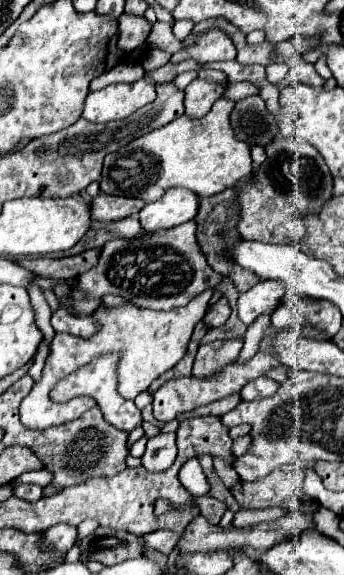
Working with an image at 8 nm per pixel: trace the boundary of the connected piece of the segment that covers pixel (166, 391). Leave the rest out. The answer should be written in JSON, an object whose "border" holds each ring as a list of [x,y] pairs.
{"border":[[[258,352],[248,364],[230,364],[226,366],[218,376],[212,376],[212,378],[206,378],[206,380],[194,380],[192,376],[190,378],[178,378],[178,380],[170,380],[166,382],[156,394],[154,394],[154,400],[152,400],[152,406],[154,406],[154,418],[158,422],[170,422],[170,420],[176,420],[180,414],[184,412],[192,412],[196,410],[198,406],[204,406],[204,404],[210,404],[214,400],[220,400],[224,396],[230,396],[234,392],[240,392],[240,388],[258,378],[258,376],[264,376],[264,372],[268,372],[270,368],[278,366],[278,358],[270,352]]]}

